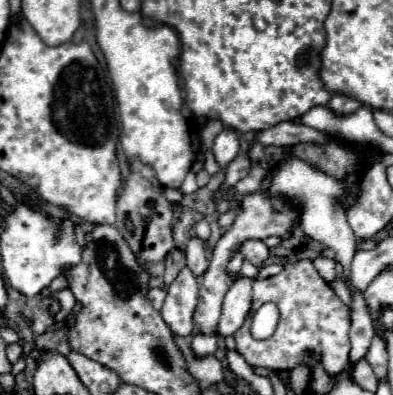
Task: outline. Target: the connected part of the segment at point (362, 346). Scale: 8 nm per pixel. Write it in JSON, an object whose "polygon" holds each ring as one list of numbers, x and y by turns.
{"polygon":[[354,294,354,298,352,298,352,328,350,328,350,342,352,342,350,362,352,362,352,366,368,352,372,336,374,336,374,322,370,318,366,302,360,294]]}

